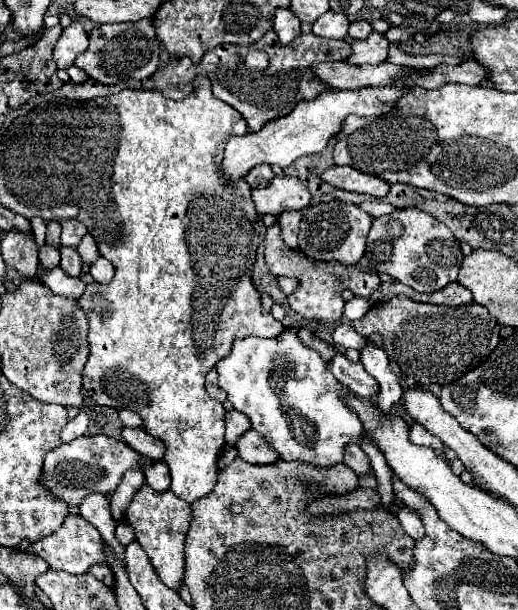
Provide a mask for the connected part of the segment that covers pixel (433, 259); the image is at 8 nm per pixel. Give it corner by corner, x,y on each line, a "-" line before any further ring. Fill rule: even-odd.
412,207
396,209
394,213
372,221
364,257
376,271
384,271
392,279
422,293
438,291
456,281
464,259
452,231
446,225
440,225
440,221
432,219
432,215
424,215
420,209

